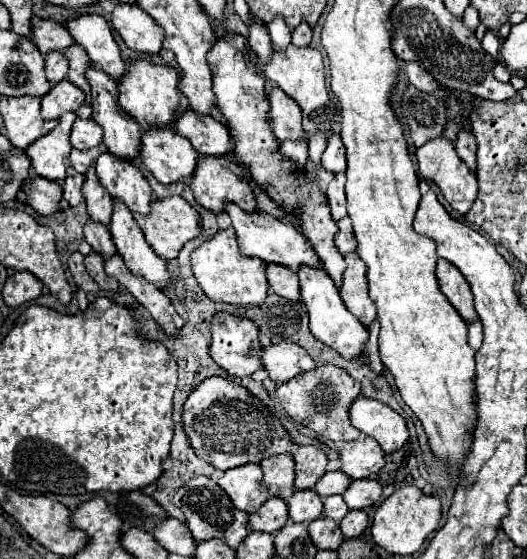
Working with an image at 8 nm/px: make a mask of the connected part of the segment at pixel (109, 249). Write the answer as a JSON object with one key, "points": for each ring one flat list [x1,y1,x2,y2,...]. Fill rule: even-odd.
{"points":[[88,222,84,226,84,240,92,246,92,250,96,254,100,254,104,260,108,260,110,256,116,254,116,248,114,248,114,242,110,240,110,230,104,226,104,224,98,224,98,222]]}

